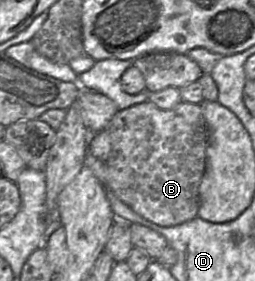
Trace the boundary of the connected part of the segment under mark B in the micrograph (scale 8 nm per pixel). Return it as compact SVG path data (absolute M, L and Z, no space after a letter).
M148 100L118 110L104 130L109 134L112 146L111 153L106 161L106 182L121 201L145 219L161 226L178 225L198 216L199 185L206 169L206 149L208 144L208 129L201 104L181 101L172 109L165 110L158 108L153 102Z

